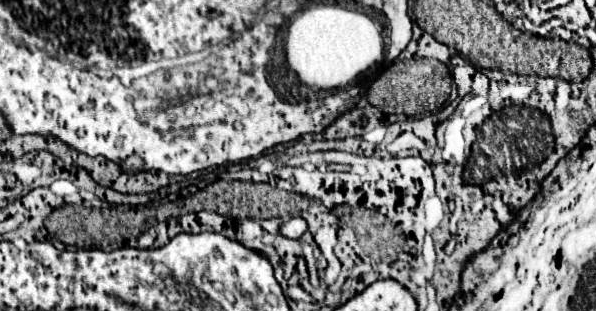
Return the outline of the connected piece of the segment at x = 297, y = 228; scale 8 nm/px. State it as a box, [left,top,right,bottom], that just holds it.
[279,217,307,239]

